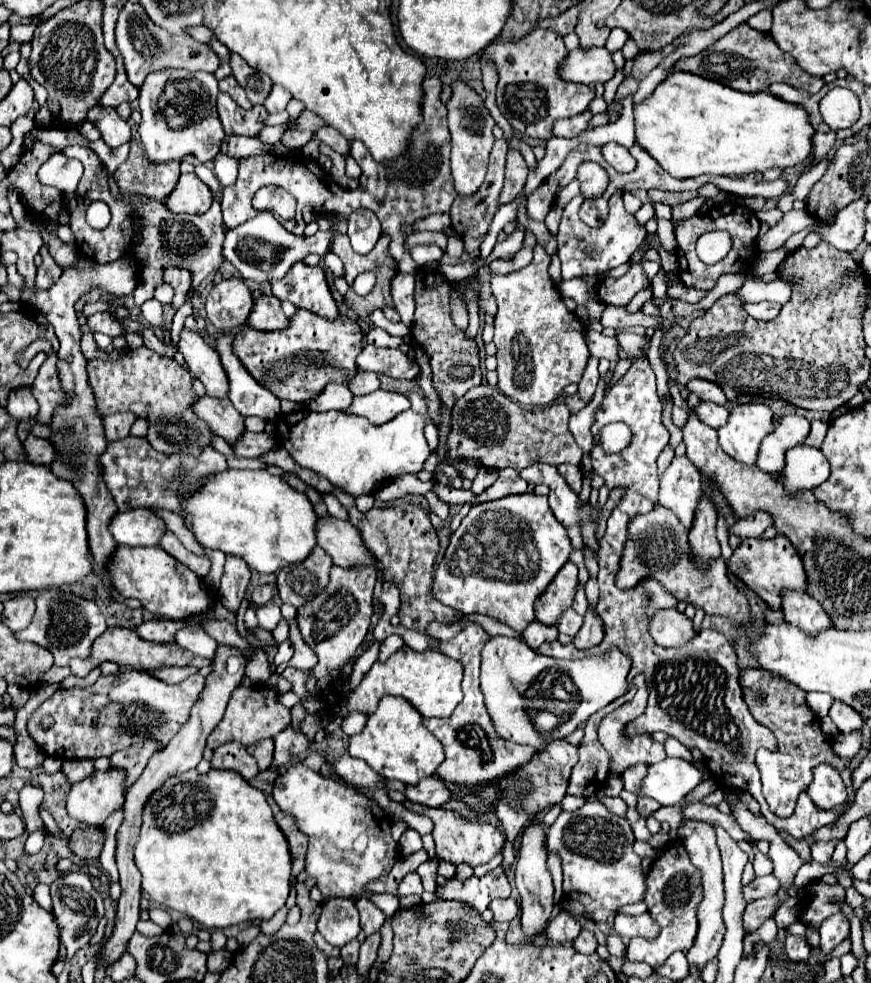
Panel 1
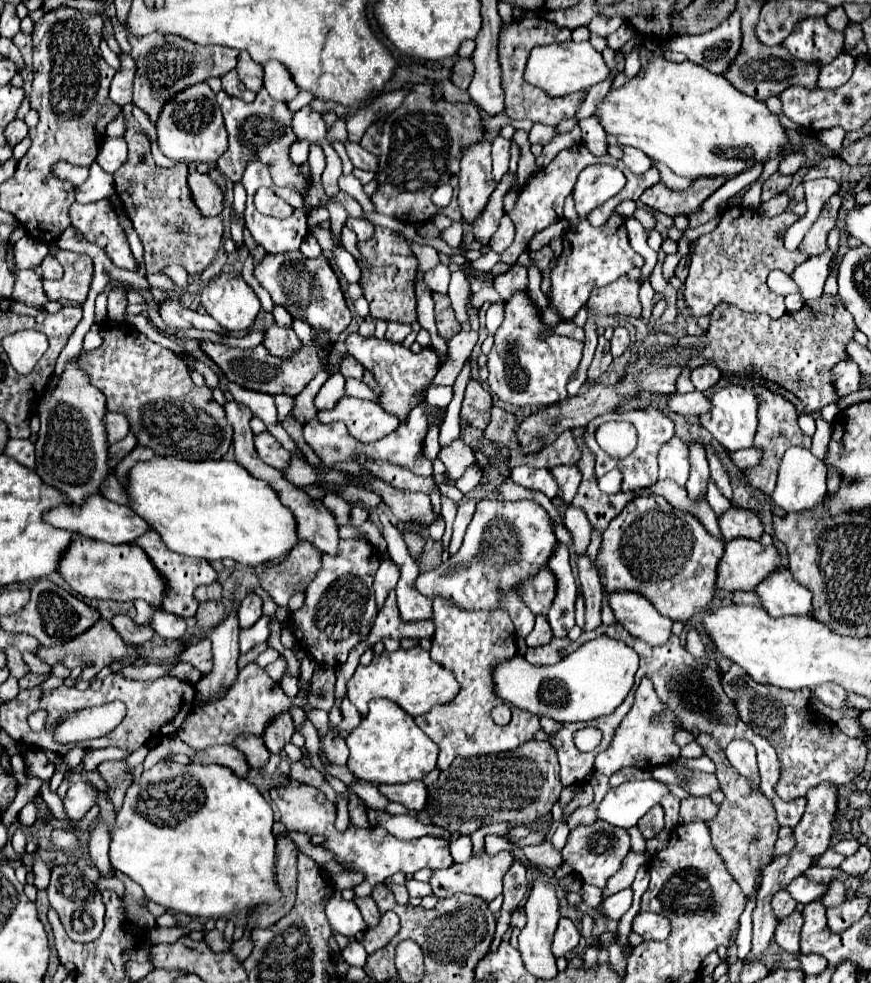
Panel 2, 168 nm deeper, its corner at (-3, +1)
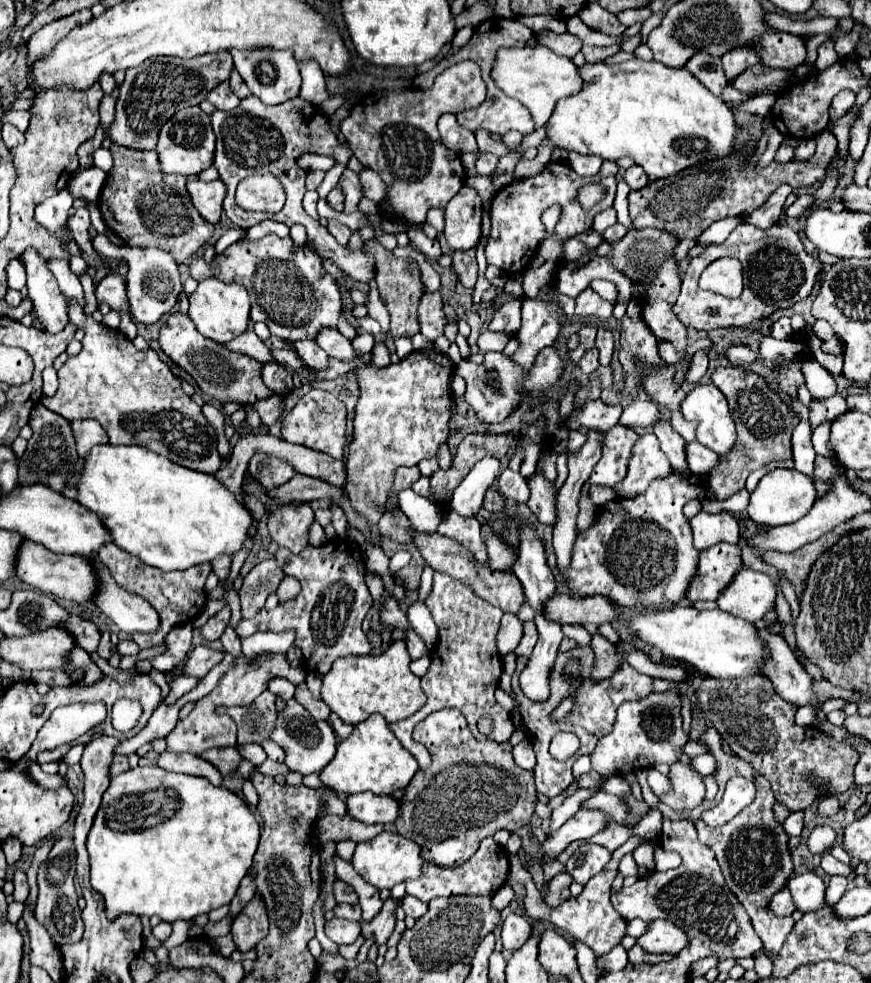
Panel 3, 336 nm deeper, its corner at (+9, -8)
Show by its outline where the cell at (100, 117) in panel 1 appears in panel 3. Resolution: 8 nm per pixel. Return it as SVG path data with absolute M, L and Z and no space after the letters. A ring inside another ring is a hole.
M92 166L92 168L82 170L76 176L72 176L72 180L68 184L68 190L70 190L74 200L84 198L88 202L96 202L104 180L106 180L106 172L102 172L100 168Z

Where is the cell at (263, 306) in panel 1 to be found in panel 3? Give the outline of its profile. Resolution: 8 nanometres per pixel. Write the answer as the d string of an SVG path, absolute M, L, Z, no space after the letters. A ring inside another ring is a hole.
M278 362L262 364L262 380L268 388L272 388L280 396L288 396L294 390L292 374L286 368L282 368Z

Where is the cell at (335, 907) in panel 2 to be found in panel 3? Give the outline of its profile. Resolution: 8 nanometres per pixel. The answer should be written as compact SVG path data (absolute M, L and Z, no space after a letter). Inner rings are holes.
M332 918L326 922L326 936L336 944L352 944L360 936L360 924L342 918Z

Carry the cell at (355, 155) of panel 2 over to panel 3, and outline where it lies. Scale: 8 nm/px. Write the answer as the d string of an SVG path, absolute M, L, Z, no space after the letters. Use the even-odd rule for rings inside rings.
M362 168L360 184L362 184L364 196L374 200L374 202L380 202L384 198L384 194L386 194L386 184L382 184L382 178L378 176L378 172L374 172L370 168Z

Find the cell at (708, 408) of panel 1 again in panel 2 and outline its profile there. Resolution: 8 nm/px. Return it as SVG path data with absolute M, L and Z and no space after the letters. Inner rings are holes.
M694 391L694 393L674 393L666 401L666 413L678 413L678 415L702 415L710 409L710 403L704 393Z

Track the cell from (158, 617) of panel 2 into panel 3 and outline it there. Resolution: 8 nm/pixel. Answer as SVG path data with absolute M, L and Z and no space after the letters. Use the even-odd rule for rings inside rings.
M90 556L94 564L98 564L98 576L102 576L102 586L104 590L98 592L100 600L94 600L94 604L122 630L128 634L140 632L140 634L150 634L160 628L160 616L158 612L140 596L126 592L120 588L110 572L106 572L106 566L100 564L100 560Z

